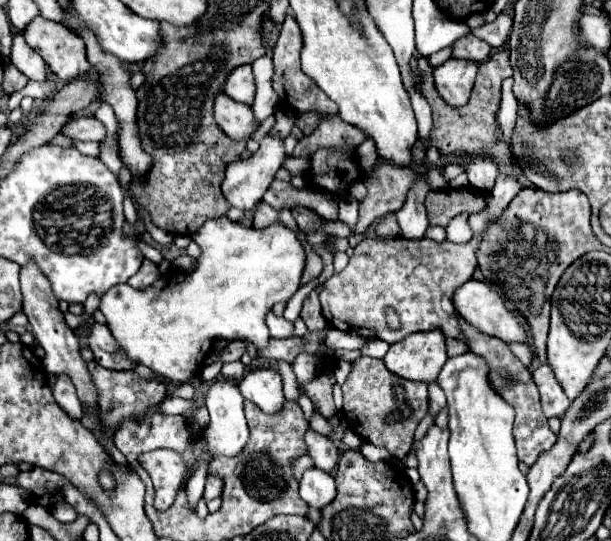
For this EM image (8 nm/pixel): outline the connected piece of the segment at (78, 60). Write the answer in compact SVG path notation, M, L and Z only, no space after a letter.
M37 16L23 30L23 36L61 80L71 80L89 72L91 64L85 56L85 44L81 36L65 24Z

